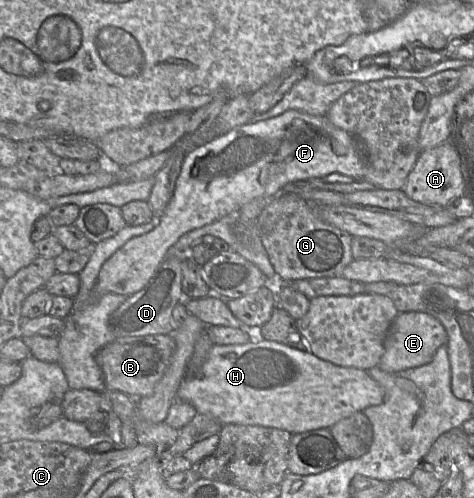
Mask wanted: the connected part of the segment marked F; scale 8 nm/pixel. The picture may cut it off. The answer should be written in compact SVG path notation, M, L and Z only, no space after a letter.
M287 110L271 119L241 125L226 134L219 135L186 154L173 196L160 216L159 224L152 231L131 238L104 262L91 291L90 301L107 293L129 296L141 290L164 261L169 249L189 231L225 216L236 215L244 204L253 199L275 197L281 194L282 188L288 183L308 181L333 173L363 180L365 152L356 137L333 125L326 115L310 115L298 110Z

